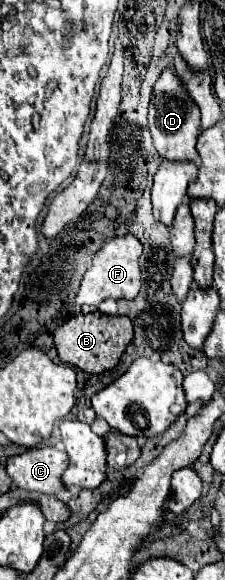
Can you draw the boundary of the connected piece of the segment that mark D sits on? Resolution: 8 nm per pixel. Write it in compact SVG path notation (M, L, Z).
M171 68L163 70L161 78L153 86L153 98L149 104L149 130L153 138L153 146L157 154L163 160L185 160L185 162L195 162L197 156L197 138L199 138L199 112L197 104L193 104L193 98L181 88L181 82L177 76L173 76Z

